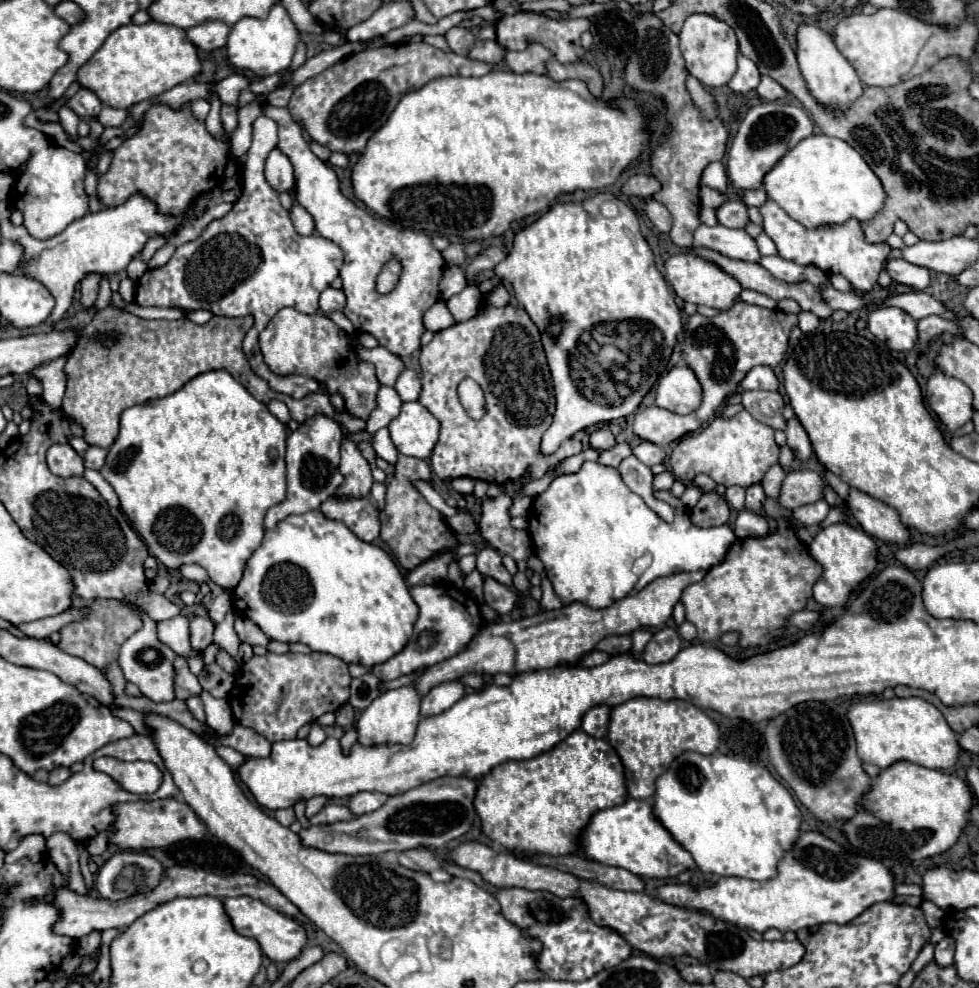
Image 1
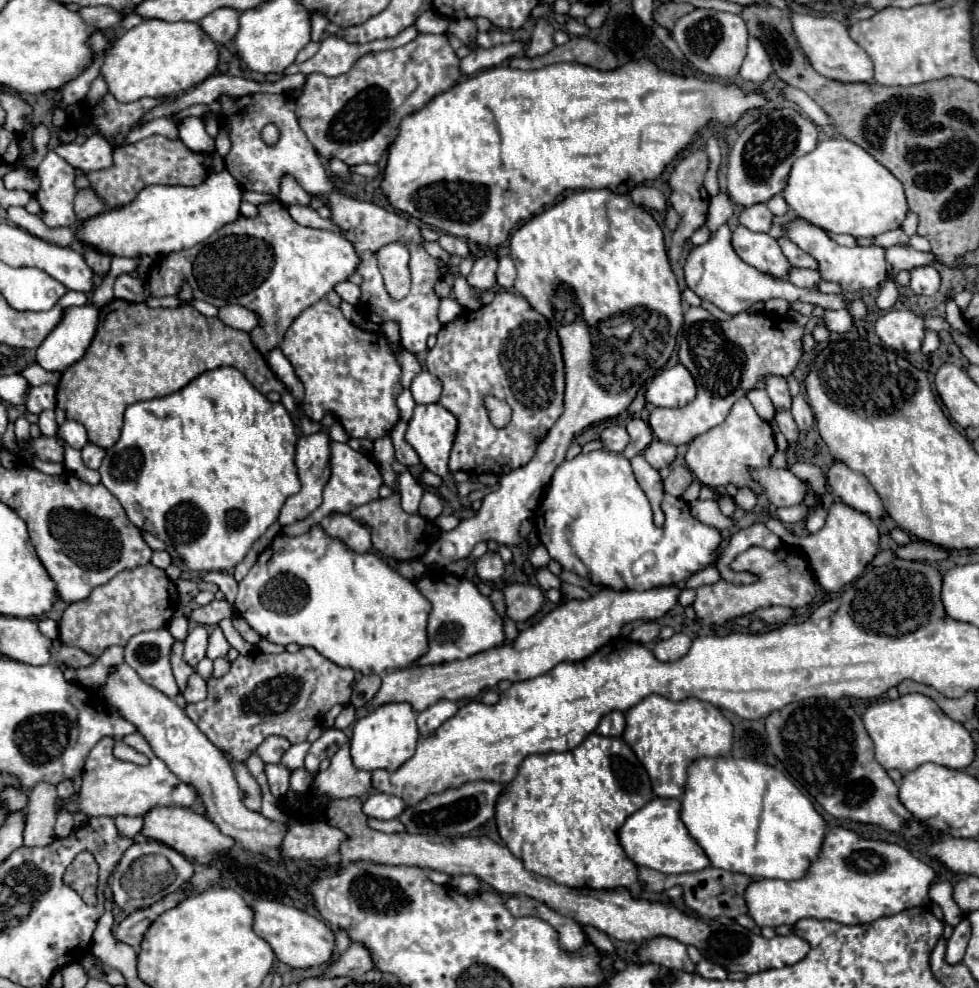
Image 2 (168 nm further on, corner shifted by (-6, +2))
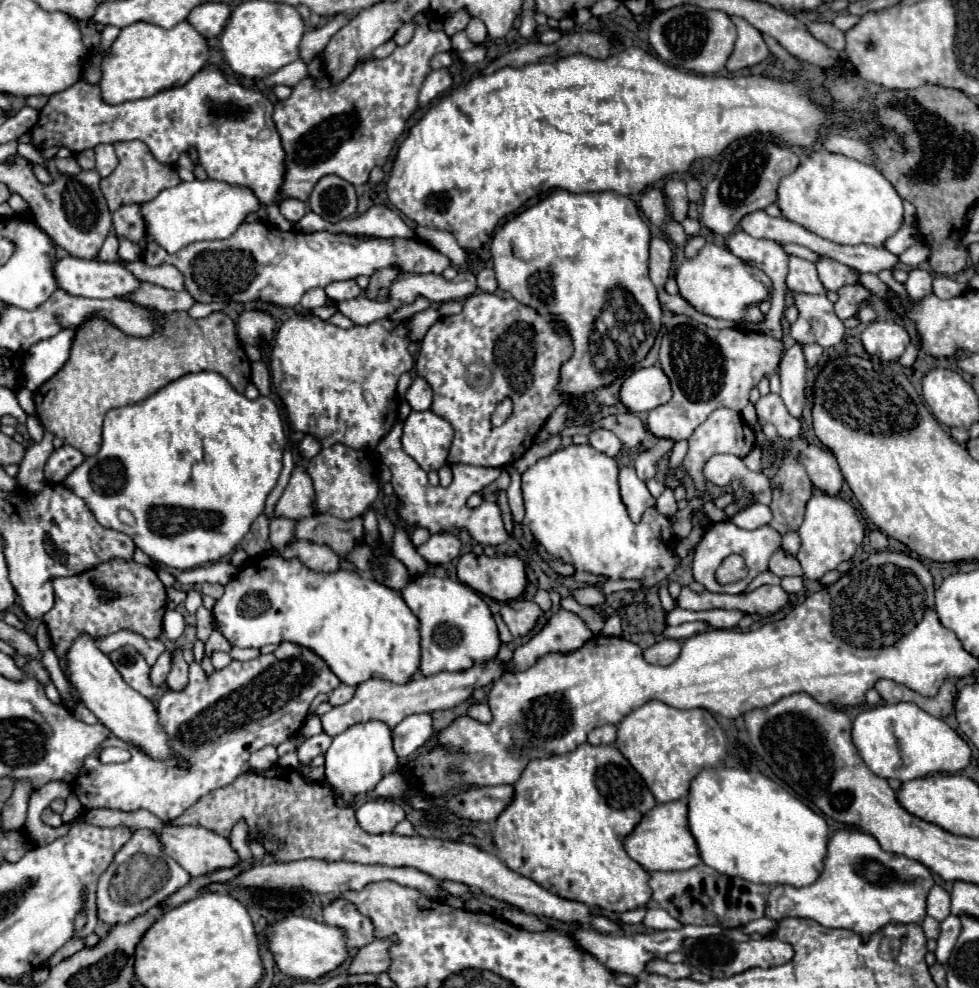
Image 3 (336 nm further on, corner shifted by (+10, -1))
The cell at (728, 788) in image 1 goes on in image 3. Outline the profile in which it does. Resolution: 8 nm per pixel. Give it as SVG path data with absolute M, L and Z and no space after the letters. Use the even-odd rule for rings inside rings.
M720 768L720 772L702 770L702 774L692 782L688 796L688 826L696 838L702 862L710 868L754 884L788 884L794 888L802 888L818 880L830 838L828 824L822 814L816 814L802 800L764 774L736 768Z

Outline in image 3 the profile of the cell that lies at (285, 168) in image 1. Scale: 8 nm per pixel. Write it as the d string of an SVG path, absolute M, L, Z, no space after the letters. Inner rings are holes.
M282 200L280 202L280 212L286 220L290 222L300 222L300 218L306 214L306 204L300 200Z

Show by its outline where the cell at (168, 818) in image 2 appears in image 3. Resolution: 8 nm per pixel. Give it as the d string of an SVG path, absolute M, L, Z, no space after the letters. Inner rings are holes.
M166 824L162 834L158 834L162 844L164 844L164 852L174 858L186 872L190 872L190 876L206 876L212 874L216 870L222 868L234 868L240 864L240 858L236 854L236 850L230 846L230 840L208 830L202 826L172 826Z

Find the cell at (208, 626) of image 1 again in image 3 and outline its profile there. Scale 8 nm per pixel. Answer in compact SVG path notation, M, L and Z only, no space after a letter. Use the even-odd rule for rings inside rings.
M164 652L156 664L150 668L150 682L152 686L162 686L166 682L166 676L170 672L170 652Z

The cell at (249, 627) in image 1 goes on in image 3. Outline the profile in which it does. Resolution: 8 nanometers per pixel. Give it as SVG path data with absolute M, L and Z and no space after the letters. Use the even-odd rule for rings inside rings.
M214 630L212 634L210 634L210 638L206 640L206 656L210 656L212 652L216 652L216 650L220 650L220 652L230 652L230 642L218 632L218 630Z

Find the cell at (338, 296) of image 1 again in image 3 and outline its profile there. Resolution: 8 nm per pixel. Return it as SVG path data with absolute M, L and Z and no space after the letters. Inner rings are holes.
M342 280L342 282L332 282L330 286L326 286L326 294L332 302L342 302L342 300L360 296L362 288L356 284L356 280Z

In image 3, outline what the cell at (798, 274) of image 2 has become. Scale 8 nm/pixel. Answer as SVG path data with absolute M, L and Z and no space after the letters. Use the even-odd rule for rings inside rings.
M794 294L798 320L792 324L790 336L798 344L820 344L822 348L836 346L844 336L844 324L834 314L834 304L826 294Z

